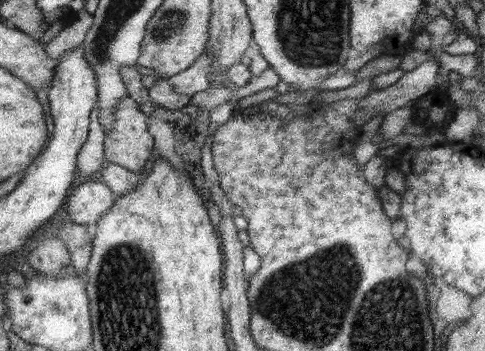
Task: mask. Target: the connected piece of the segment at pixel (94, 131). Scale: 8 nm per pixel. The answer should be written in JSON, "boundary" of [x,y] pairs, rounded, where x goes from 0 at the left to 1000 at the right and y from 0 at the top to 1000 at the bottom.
{"boundary":[[[200,288],[184,328],[179,396],[159,439],[159,484],[165,496],[155,507],[155,527],[190,513],[188,499],[198,487],[212,487],[212,459],[219,456],[214,439],[216,368],[208,353],[206,330],[208,302]]]}

